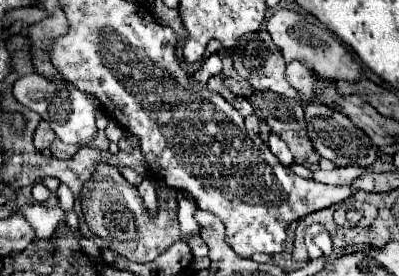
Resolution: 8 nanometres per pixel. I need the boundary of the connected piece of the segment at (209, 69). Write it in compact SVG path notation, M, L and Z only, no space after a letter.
M215 53L215 55L211 55L211 57L205 61L205 65L201 67L201 71L197 71L193 77L195 77L197 81L201 81L201 83L207 83L207 79L213 77L213 75L219 75L221 69L223 69L223 61L221 61L221 57Z

